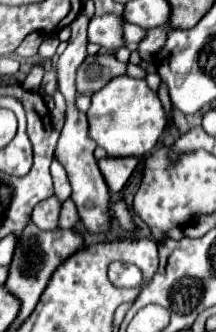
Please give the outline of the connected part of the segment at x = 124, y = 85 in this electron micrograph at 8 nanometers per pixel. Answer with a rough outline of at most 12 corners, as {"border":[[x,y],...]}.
{"border":[[146,80],[92,94],[90,136],[114,158],[148,154],[166,112]]}

